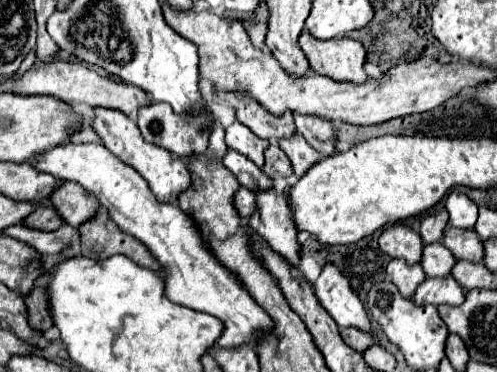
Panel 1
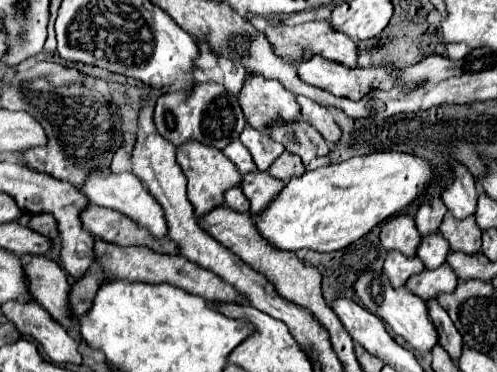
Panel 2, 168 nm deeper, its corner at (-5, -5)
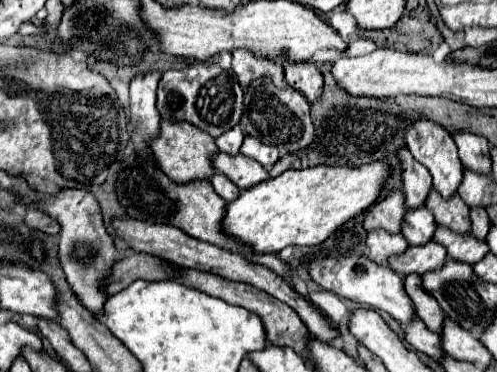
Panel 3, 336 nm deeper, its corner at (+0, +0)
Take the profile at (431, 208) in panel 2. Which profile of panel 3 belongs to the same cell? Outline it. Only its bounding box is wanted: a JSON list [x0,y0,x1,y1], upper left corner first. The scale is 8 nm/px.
[399,149,431,209]

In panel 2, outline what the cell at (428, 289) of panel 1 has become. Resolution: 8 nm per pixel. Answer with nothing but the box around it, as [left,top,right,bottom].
[406,262,458,300]

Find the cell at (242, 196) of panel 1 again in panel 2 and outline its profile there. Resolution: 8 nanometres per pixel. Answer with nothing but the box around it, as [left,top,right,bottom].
[224,186,250,214]

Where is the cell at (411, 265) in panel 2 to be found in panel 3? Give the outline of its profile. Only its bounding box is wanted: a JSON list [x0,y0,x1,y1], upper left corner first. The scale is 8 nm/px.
[367,229,409,265]

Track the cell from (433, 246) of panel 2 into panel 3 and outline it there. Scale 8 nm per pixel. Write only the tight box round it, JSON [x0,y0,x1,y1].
[401,207,437,245]

